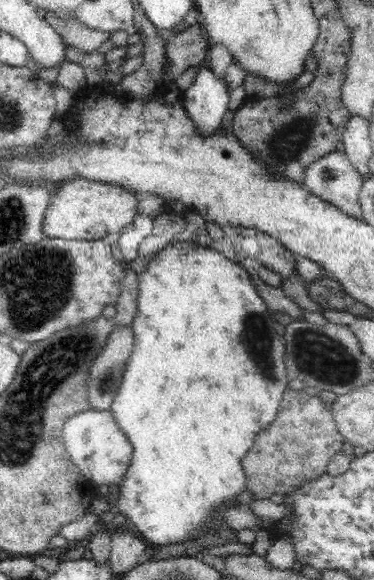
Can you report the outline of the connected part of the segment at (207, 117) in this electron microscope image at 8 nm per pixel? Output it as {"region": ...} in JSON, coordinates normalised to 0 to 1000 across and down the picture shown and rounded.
{"region":[[[532,116],[519,141],[484,159],[489,179],[537,231],[572,228],[612,190],[618,152],[564,117]]]}

